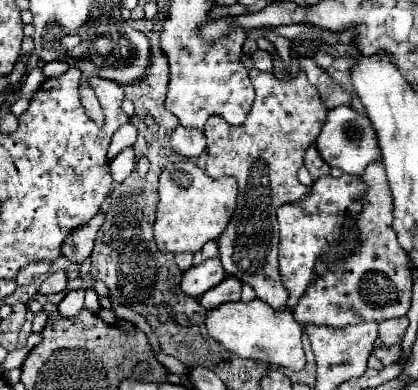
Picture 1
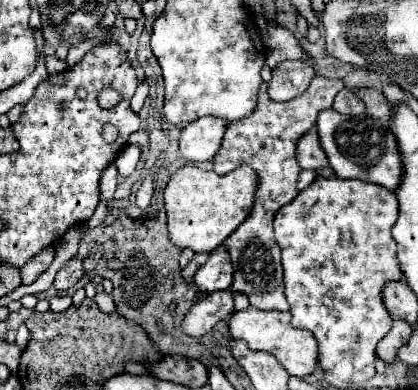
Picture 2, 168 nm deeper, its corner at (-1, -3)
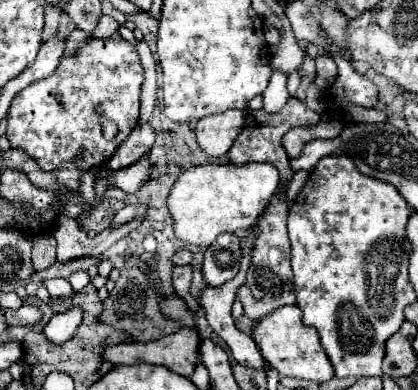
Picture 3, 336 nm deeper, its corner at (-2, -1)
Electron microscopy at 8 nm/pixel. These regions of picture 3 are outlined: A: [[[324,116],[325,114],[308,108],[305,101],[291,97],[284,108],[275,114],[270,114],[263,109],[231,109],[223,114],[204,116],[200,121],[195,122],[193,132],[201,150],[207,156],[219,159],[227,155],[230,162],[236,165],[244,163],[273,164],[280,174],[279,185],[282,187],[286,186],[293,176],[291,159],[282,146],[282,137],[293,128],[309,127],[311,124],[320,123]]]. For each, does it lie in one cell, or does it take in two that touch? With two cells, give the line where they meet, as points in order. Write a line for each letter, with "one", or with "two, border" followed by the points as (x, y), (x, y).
A: two, border (246, 110), (245, 124), (233, 141), (227, 154)

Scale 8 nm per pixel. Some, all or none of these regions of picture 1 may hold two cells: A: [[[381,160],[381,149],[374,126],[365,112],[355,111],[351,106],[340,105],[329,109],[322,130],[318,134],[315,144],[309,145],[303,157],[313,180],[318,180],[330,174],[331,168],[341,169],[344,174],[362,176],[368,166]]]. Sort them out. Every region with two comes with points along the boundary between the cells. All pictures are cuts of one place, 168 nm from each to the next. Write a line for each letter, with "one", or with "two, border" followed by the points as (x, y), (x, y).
A: two, border (315, 144), (315, 148), (321, 158), (331, 167)

